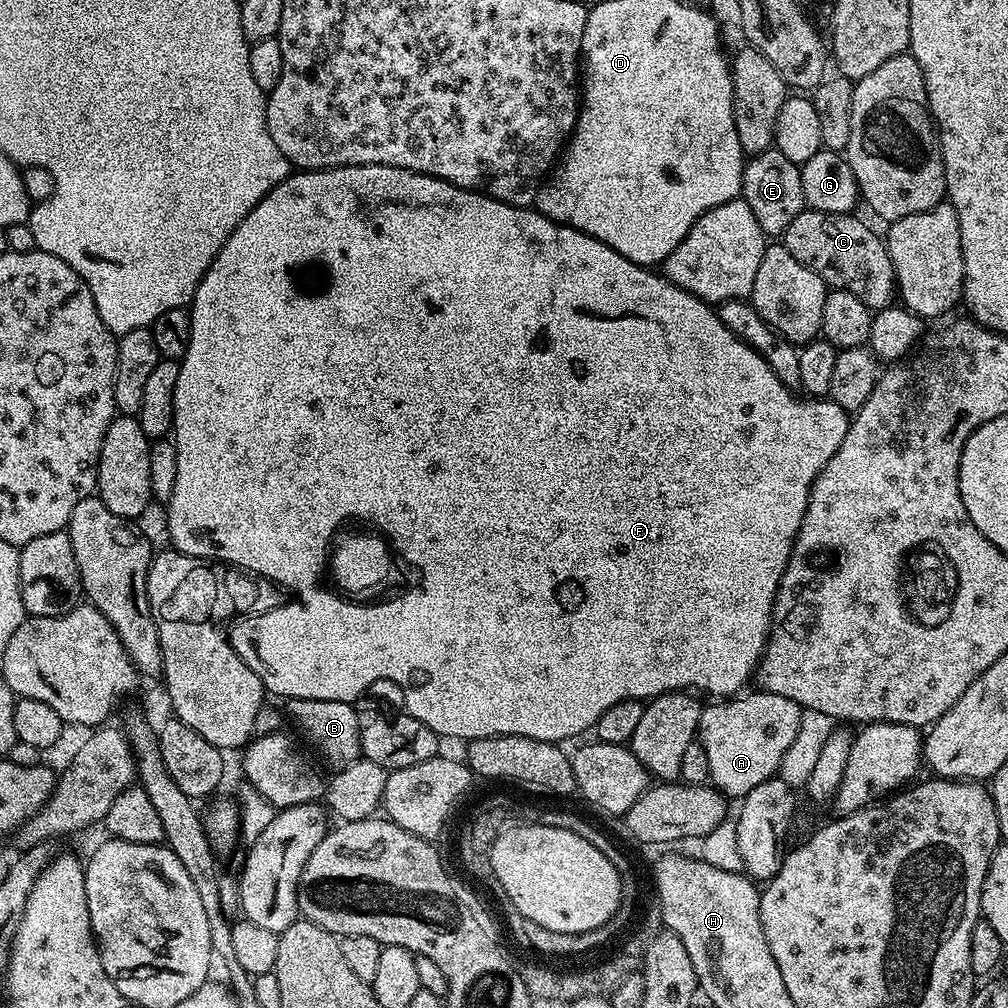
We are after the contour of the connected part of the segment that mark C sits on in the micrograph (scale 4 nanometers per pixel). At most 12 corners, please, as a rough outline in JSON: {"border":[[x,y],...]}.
{"border":[[805,208],[782,234],[831,289],[897,299],[887,243],[855,215]]}

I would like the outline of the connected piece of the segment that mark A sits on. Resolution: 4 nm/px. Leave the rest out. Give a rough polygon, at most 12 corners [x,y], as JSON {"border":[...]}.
{"border":[[755,690],[700,709],[710,784],[742,798],[780,771],[802,709]]}

